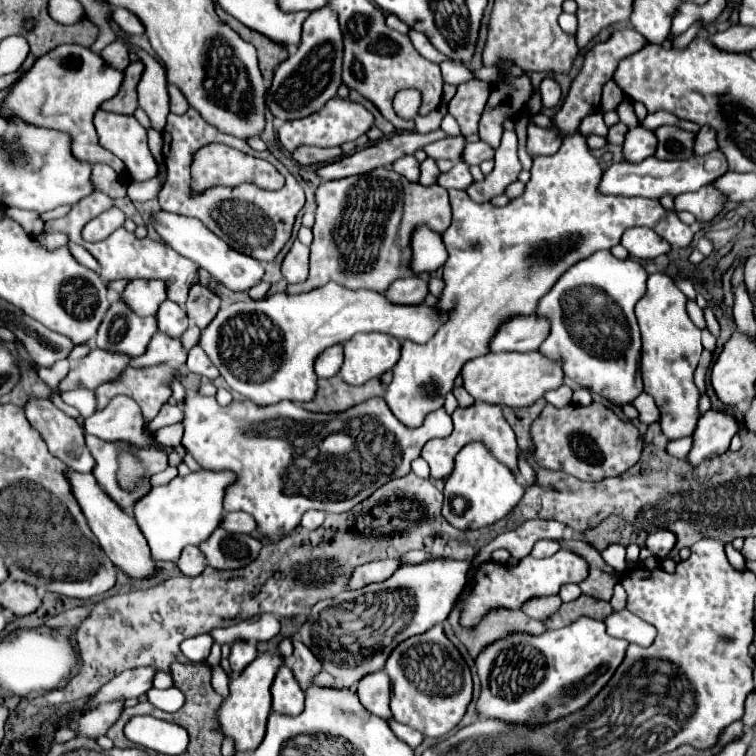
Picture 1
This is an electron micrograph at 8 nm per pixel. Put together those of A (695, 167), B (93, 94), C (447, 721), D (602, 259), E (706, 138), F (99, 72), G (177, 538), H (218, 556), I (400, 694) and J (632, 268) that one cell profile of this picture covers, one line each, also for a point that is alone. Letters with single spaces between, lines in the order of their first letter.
A
B F
C I
D J
E
G
H

